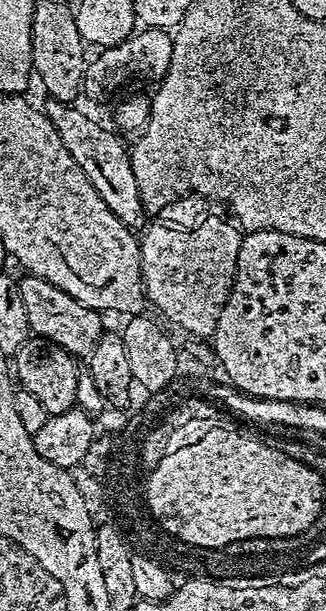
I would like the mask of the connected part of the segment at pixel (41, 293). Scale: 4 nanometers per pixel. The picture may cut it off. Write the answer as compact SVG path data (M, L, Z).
M24 275L24 278L18 281L18 288L22 295L22 303L26 303L29 330L37 338L57 345L60 349L65 349L76 359L91 354L102 332L101 314L97 310L88 309L82 303L78 303L78 299L66 295L64 291L41 277Z

